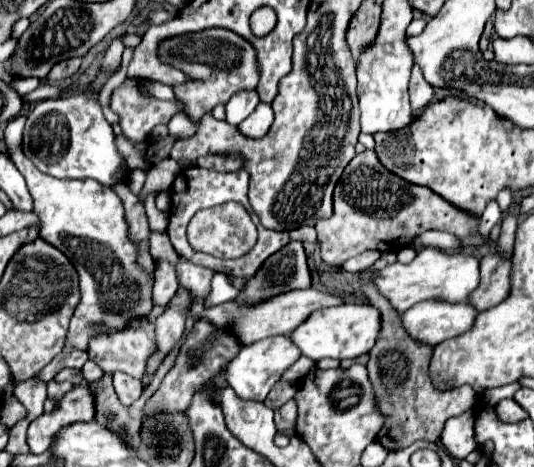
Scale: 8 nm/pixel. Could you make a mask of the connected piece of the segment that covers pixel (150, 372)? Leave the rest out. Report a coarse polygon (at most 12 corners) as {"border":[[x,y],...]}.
{"border":[[182,288],[156,318],[156,352],[146,362],[142,386],[184,334],[192,298]]}

